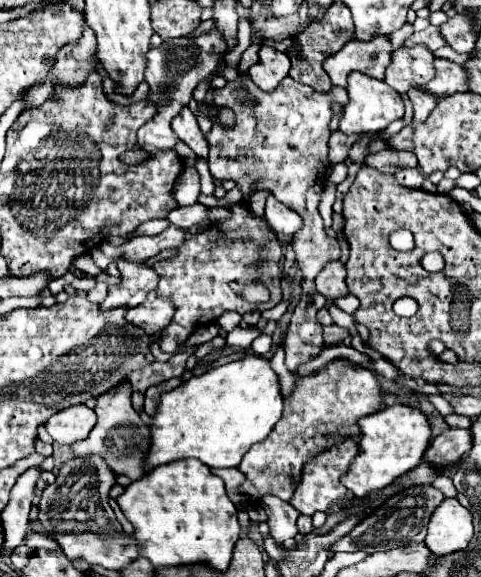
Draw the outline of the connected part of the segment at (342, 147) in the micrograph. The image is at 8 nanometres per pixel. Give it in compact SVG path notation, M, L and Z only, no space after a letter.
M336 130L336 132L330 136L330 140L328 140L328 148L330 148L328 158L330 158L330 162L332 162L332 164L344 162L344 160L348 158L348 154L350 154L350 148L358 142L358 138L360 138L358 134L348 136L348 134Z

